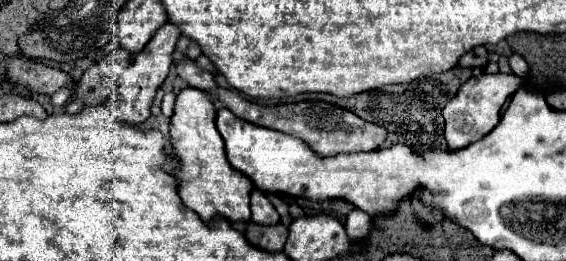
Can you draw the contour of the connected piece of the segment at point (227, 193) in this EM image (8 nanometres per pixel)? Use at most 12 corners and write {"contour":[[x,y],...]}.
{"contour":[[208,92],[176,94],[170,156],[186,208],[250,220],[254,186],[228,164]]}

